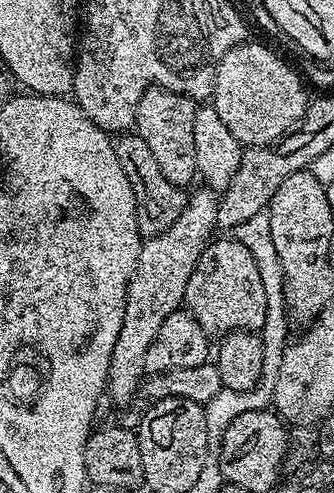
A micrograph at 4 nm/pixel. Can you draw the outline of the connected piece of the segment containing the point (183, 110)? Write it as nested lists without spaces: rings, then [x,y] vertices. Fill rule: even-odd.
[[[149,88],[144,90],[140,102],[136,106],[136,118],[134,128],[140,138],[144,138],[144,143],[148,145],[148,150],[152,150],[156,163],[160,165],[160,174],[172,182],[172,186],[183,190],[189,189],[189,184],[196,180],[198,167],[196,166],[196,141],[192,134],[192,126],[196,123],[196,104],[190,97],[173,92],[167,88]]]

